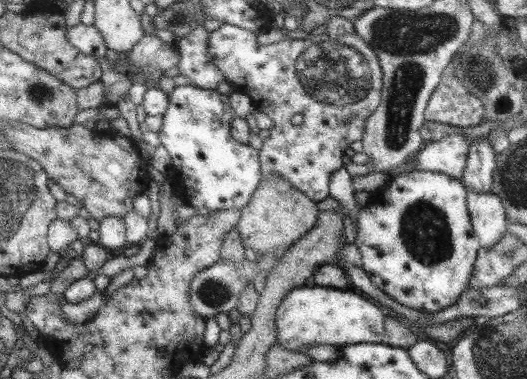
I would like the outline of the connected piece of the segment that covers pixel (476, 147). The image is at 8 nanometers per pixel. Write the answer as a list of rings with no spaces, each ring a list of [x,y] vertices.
[[[489,138],[474,140],[471,144],[469,160],[465,165],[465,174],[461,180],[466,189],[471,189],[475,193],[491,193],[496,160],[497,155],[491,148]]]

